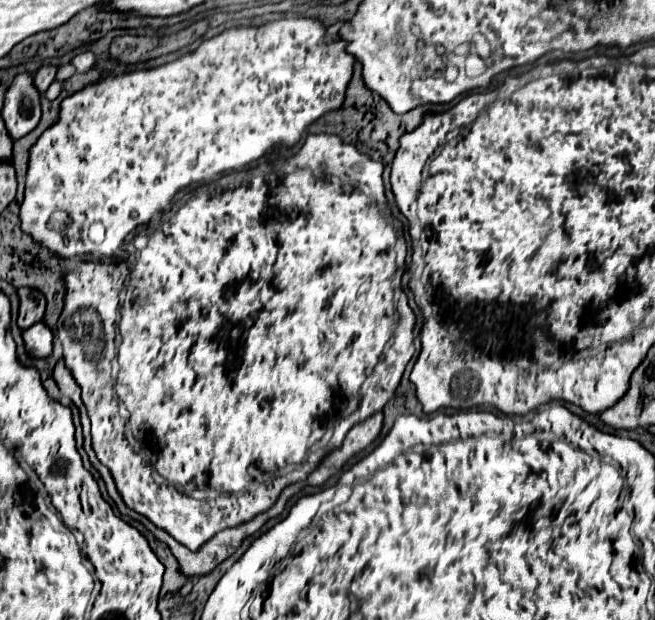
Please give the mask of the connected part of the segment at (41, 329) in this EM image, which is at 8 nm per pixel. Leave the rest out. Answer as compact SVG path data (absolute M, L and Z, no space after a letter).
M38 322L22 332L24 348L34 358L46 358L52 352L52 332L46 328L44 322Z

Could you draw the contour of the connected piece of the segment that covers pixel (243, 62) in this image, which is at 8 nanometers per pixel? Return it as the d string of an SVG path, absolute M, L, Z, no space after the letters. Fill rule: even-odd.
M282 18L270 24L264 24L260 28L232 28L226 30L206 42L194 52L182 54L176 62L170 62L166 66L154 68L154 70L138 70L130 72L124 76L106 76L104 78L104 94L102 94L102 82L88 86L74 96L64 98L60 104L60 122L52 128L48 128L40 140L34 144L30 150L30 164L28 164L28 176L26 176L26 192L24 192L24 202L20 208L20 222L22 230L28 232L36 242L52 250L54 254L62 258L74 258L74 256L84 256L84 254L94 254L98 258L112 256L120 250L120 244L124 238L130 234L130 230L136 230L136 226L146 224L158 210L166 208L172 200L172 196L182 190L184 186L198 182L198 180L210 180L216 178L218 174L226 170L236 170L242 168L260 156L264 156L272 146L294 146L300 140L300 134L308 124L324 116L326 112L338 110L344 102L344 90L352 78L352 68L354 68L354 56L350 56L344 48L344 42L326 42L324 40L324 26L318 20L312 18ZM94 222L102 222L106 228L106 238L102 244L94 244L88 238L88 228Z

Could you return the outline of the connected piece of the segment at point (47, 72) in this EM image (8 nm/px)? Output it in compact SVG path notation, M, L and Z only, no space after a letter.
M42 66L42 68L34 74L34 84L36 84L36 90L38 90L40 94L44 94L44 92L48 90L48 86L52 84L54 76L56 76L56 68L54 68L54 66Z

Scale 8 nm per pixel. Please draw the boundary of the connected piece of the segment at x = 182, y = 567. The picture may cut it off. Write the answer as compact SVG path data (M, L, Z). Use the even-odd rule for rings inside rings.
M140 516L136 518L138 522L142 522L160 542L168 544L172 556L178 560L178 570L184 576L204 576L208 572L212 572L216 568L216 564L224 562L228 556L234 554L234 550L242 544L244 540L244 530L248 524L240 524L236 528L228 528L218 532L210 542L206 542L198 552L190 552L188 548L184 548L182 544L178 544L170 534L166 534L160 528L154 528L146 524L146 518Z

